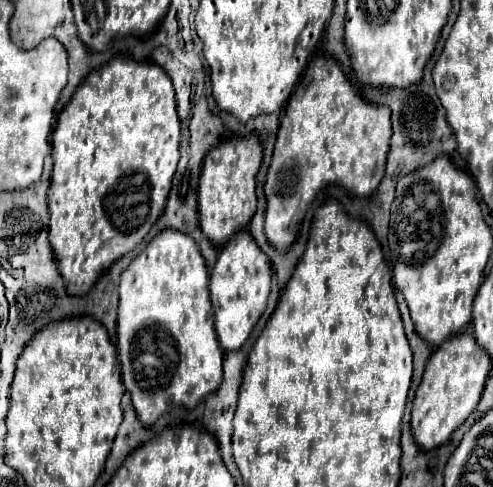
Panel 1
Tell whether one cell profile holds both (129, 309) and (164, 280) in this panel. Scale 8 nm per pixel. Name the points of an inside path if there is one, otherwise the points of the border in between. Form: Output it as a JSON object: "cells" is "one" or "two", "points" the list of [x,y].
{"cells":"one","points":[[150,294]]}

